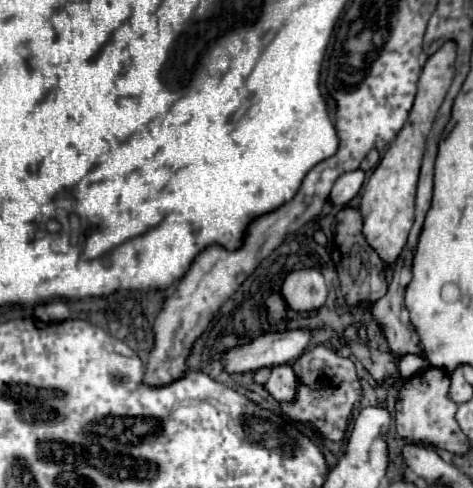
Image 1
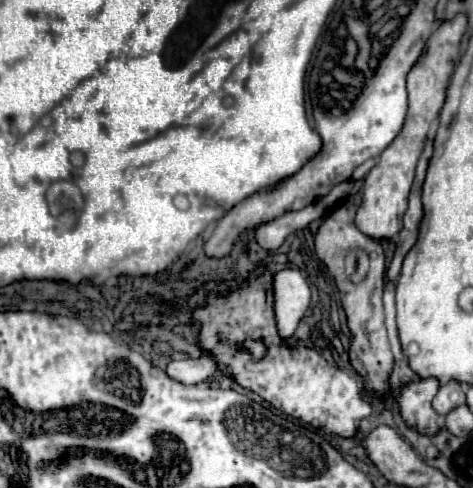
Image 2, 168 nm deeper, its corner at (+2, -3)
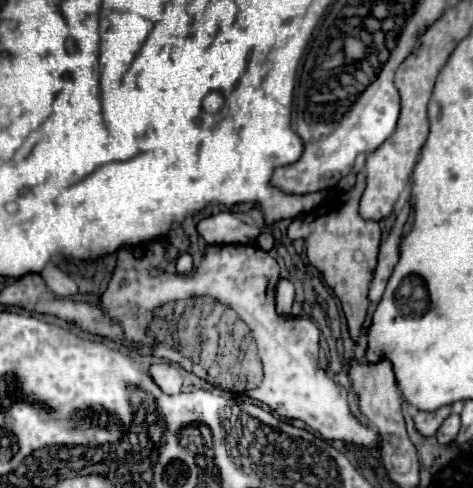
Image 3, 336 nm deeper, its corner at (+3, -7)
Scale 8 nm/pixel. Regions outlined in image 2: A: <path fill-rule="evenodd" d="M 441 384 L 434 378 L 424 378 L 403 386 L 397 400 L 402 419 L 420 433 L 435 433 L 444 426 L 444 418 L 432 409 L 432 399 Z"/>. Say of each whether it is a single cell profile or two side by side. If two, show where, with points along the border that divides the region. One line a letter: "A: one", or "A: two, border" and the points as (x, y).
A: one

